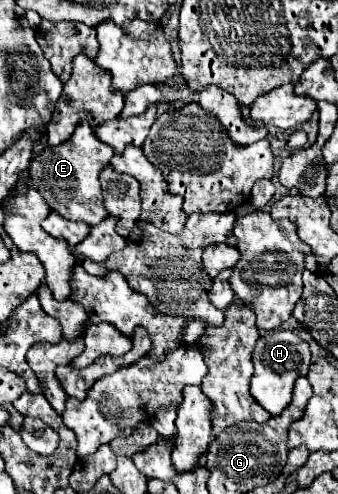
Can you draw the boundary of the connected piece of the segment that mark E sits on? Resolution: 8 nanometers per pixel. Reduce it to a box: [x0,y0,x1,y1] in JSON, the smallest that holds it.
[29,121,113,225]

